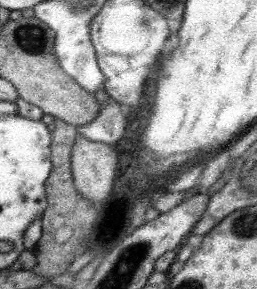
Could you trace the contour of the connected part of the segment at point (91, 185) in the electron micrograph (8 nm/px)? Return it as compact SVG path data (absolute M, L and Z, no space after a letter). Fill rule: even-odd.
M75 137L71 148L70 166L75 190L93 204L111 196L117 153L113 145Z

